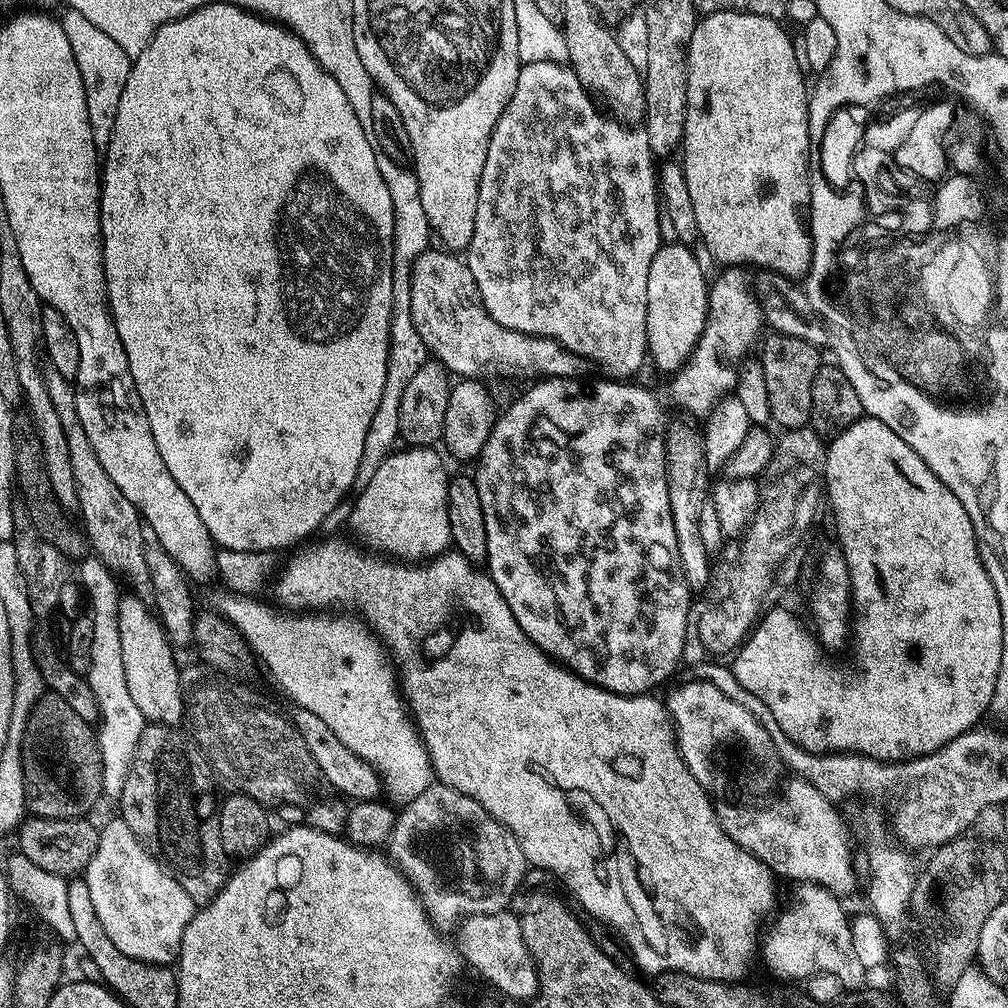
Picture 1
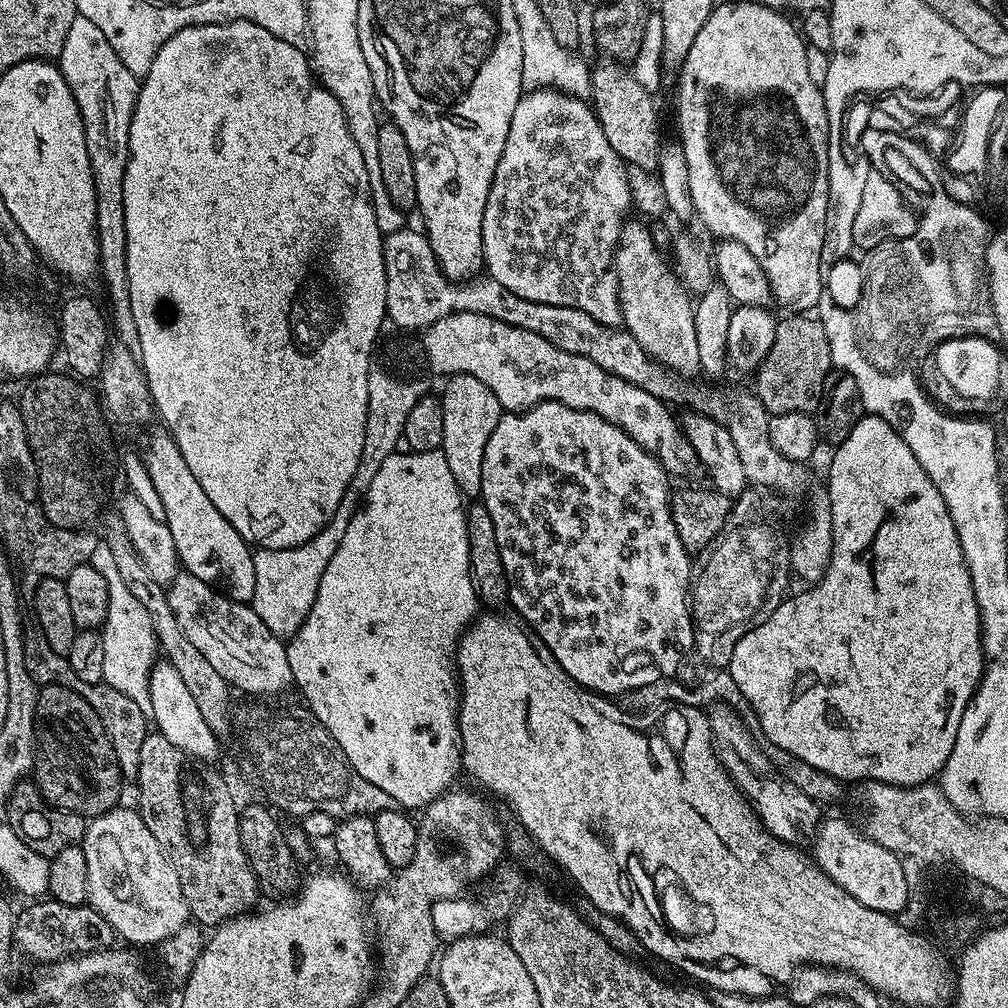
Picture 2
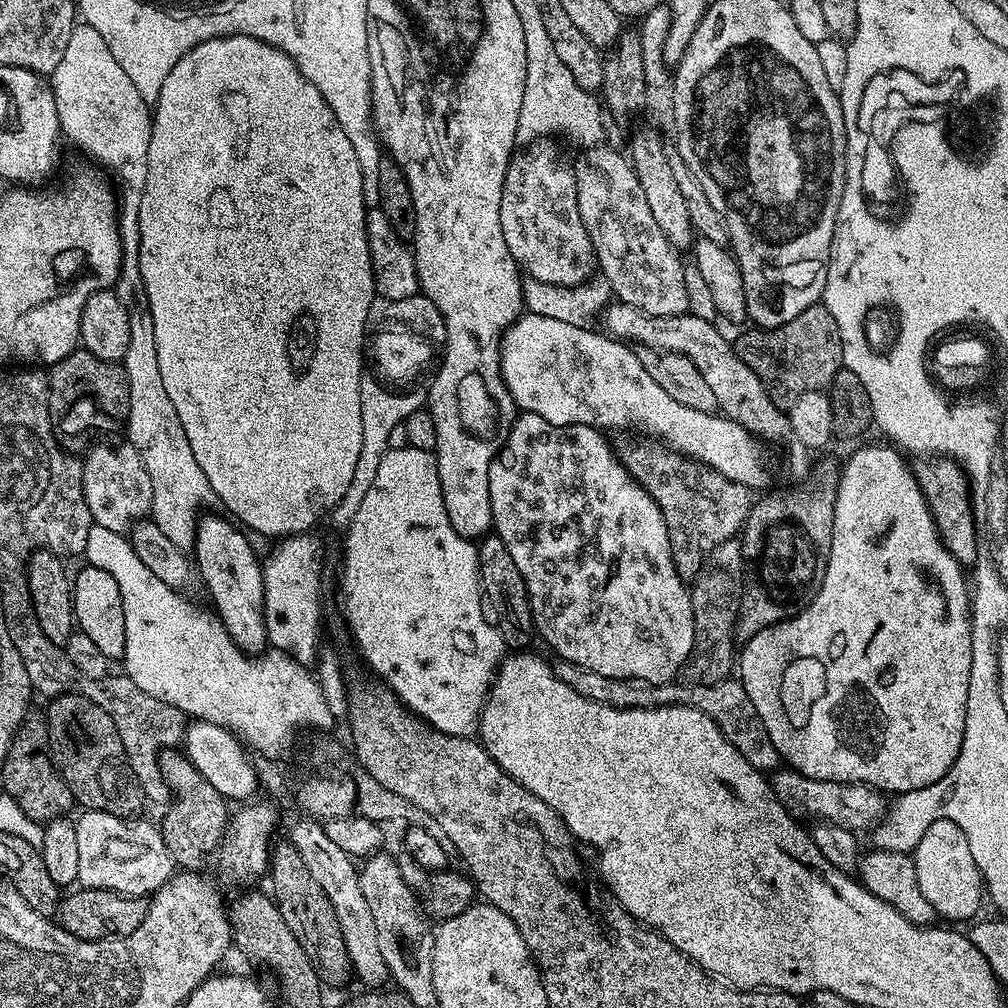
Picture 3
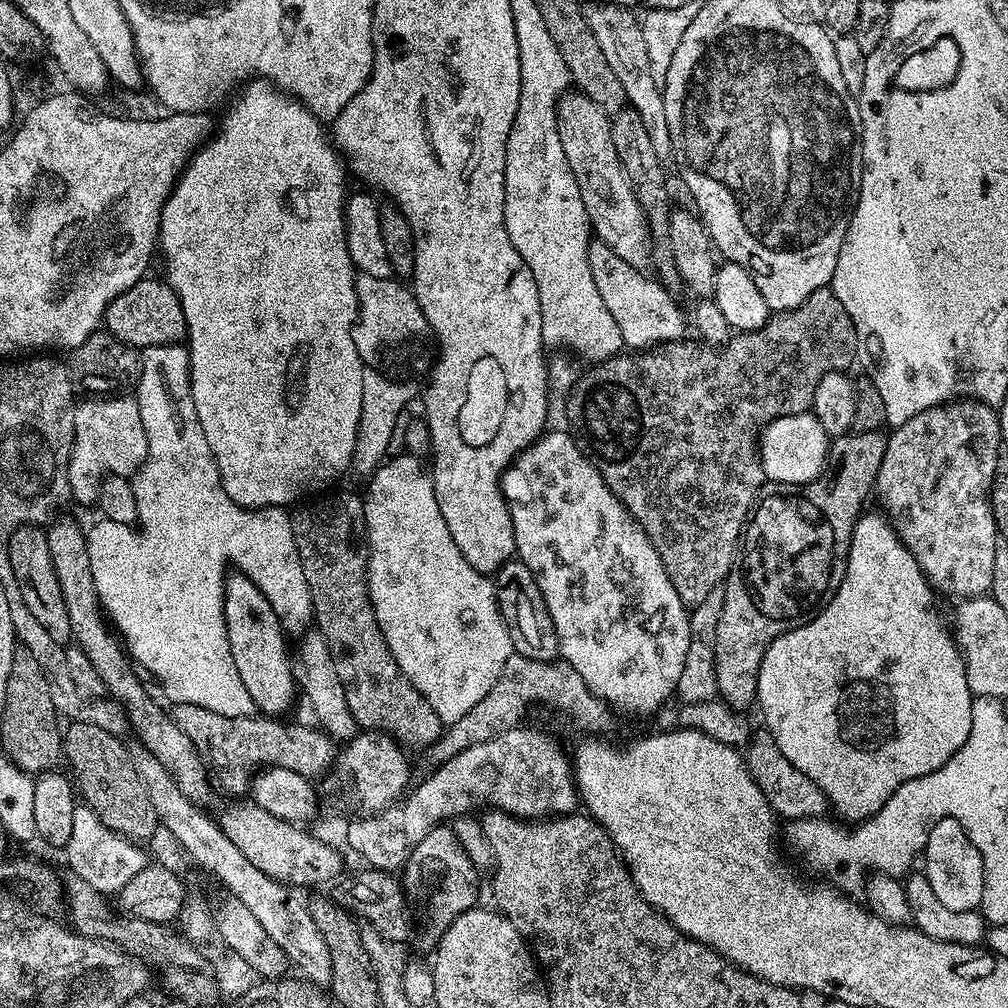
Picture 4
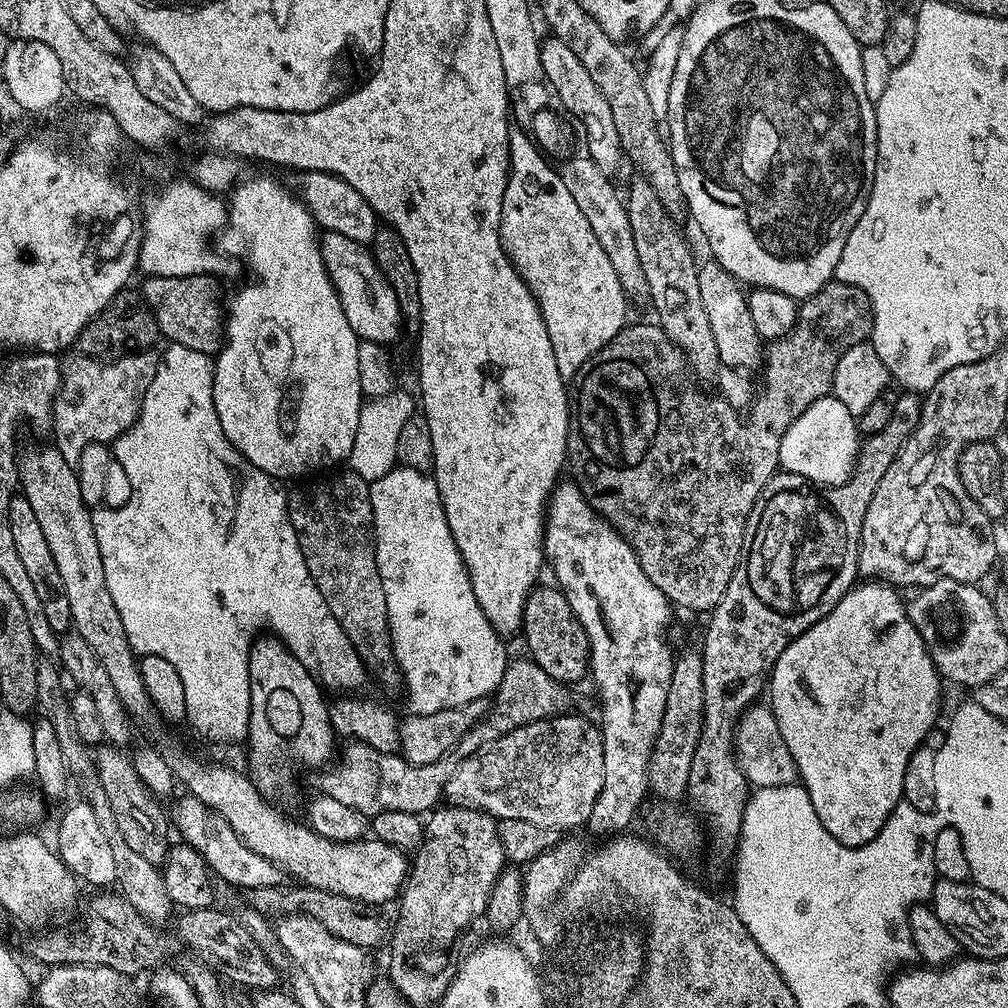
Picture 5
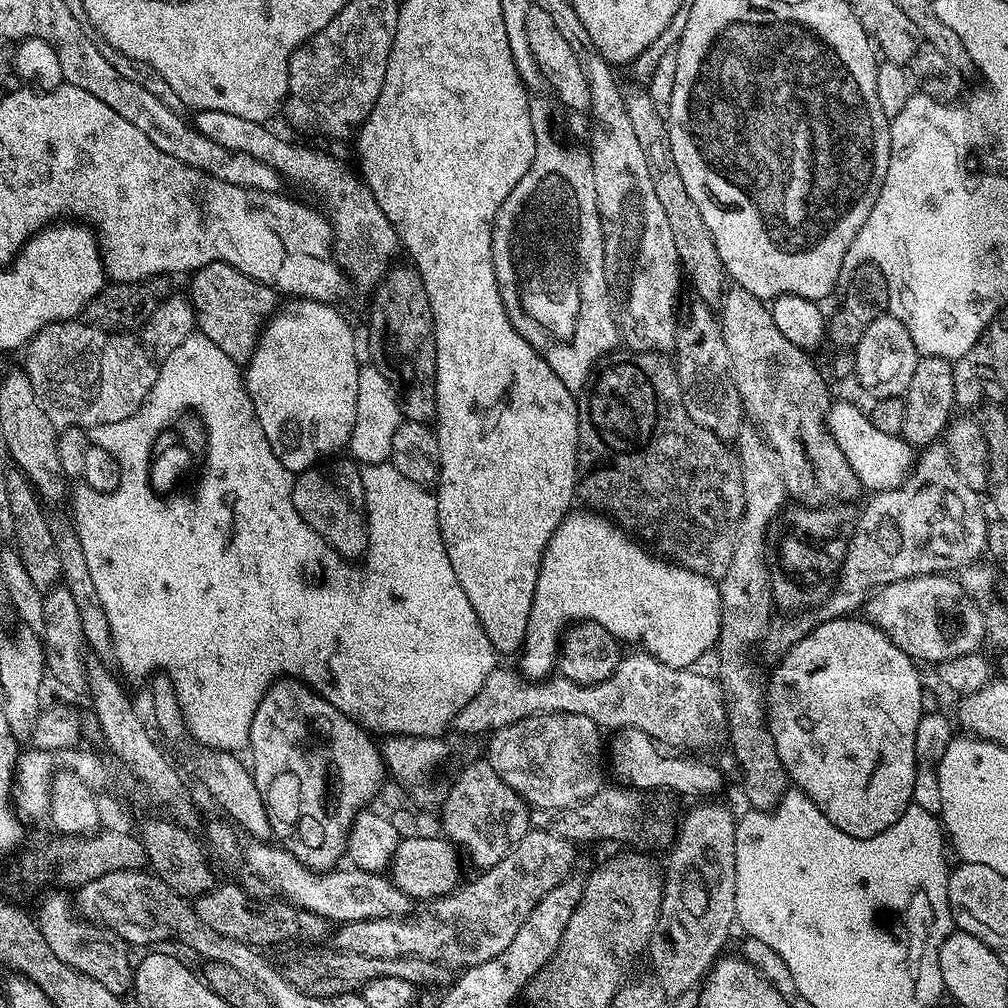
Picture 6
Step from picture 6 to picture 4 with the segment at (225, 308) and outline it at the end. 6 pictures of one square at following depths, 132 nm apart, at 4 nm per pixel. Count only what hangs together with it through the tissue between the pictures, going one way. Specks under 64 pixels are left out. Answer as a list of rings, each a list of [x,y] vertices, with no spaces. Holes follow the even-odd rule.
[[[151,278],[142,279],[130,290],[118,294],[104,312],[102,324],[114,339],[141,350],[183,341],[188,331],[178,294],[163,279]]]

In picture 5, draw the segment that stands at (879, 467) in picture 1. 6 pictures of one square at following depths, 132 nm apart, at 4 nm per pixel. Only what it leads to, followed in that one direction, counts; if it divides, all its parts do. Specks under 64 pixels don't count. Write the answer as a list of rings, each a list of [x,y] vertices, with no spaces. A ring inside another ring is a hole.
[[[860,582],[853,586],[848,593],[839,600],[816,624],[810,626],[798,639],[792,640],[786,650],[778,658],[778,662],[772,667],[770,677],[770,692],[772,688],[772,700],[770,707],[777,719],[782,737],[786,740],[790,754],[793,755],[799,772],[799,783],[803,784],[822,826],[840,844],[847,848],[857,848],[866,842],[870,842],[882,830],[886,818],[894,811],[896,804],[901,803],[904,792],[904,775],[908,772],[908,759],[916,752],[916,747],[928,736],[928,731],[936,724],[940,716],[940,684],[942,677],[937,672],[914,622],[910,622],[905,601],[900,601],[900,596],[895,587],[883,582]]]

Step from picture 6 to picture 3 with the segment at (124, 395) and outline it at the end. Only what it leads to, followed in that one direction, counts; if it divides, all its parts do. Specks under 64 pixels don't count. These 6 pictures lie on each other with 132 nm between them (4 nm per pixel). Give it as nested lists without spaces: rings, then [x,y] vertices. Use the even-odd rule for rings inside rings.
[[[124,442],[121,448],[111,448],[108,444],[100,444],[97,448],[92,448],[88,452],[88,457],[83,457],[82,463],[84,465],[84,473],[82,474],[82,490],[86,498],[86,506],[90,506],[90,514],[92,515],[93,524],[102,526],[106,530],[114,530],[115,532],[127,533],[137,522],[143,521],[145,517],[151,513],[152,510],[152,479],[146,470],[144,460],[141,458],[139,451],[133,448],[131,443]]]

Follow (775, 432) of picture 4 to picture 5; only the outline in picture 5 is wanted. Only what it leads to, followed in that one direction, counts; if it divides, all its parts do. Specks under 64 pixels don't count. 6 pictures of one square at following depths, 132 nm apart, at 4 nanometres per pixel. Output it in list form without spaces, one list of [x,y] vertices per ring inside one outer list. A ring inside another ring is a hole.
[[[831,394],[818,398],[818,402],[810,402],[810,406],[806,406],[806,410],[802,410],[802,414],[798,414],[798,418],[794,418],[794,422],[782,434],[780,439],[780,468],[785,472],[793,472],[798,474],[804,480],[811,482],[816,486],[831,486],[834,484],[844,484],[852,477],[853,472],[856,471],[856,455],[860,452],[860,445],[862,443],[861,433],[858,431],[857,417],[850,414],[850,410],[846,410],[846,406],[842,406],[842,402],[838,402],[838,398]]]

